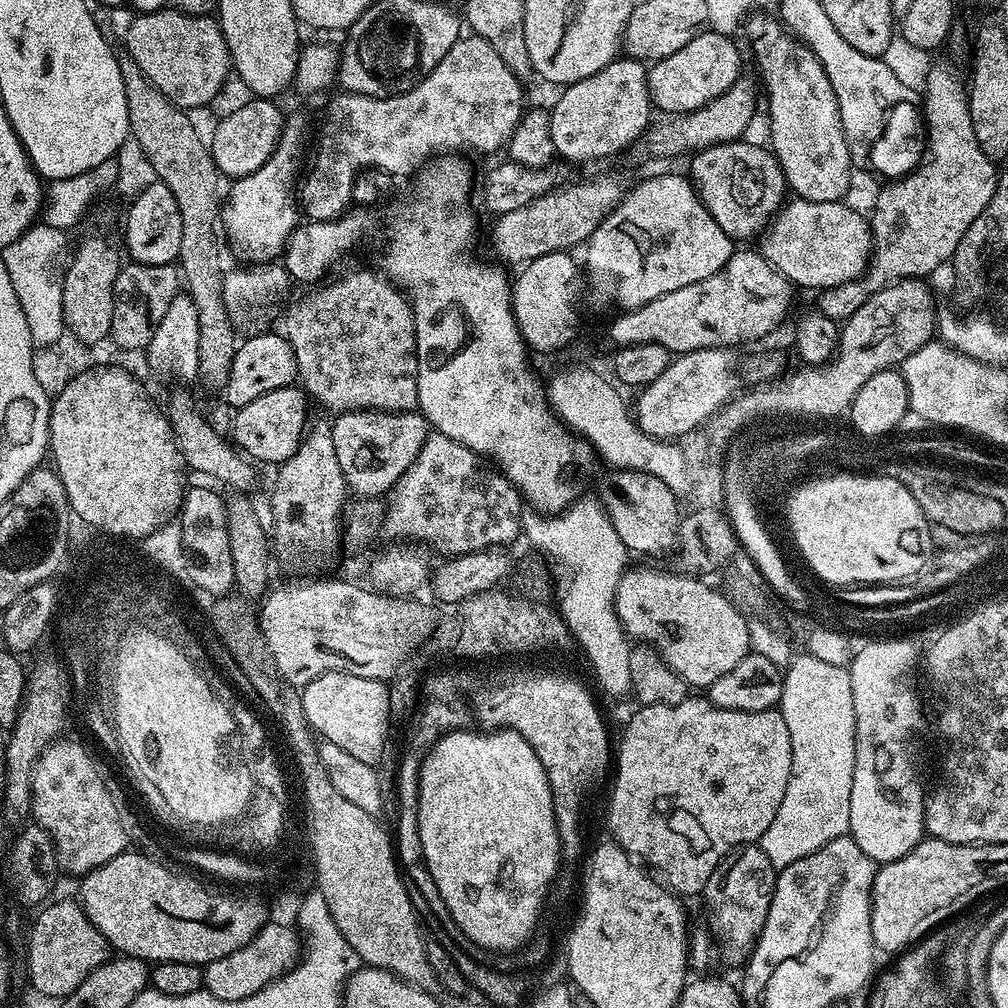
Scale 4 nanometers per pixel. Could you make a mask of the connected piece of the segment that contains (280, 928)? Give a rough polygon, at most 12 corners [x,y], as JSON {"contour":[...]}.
{"contour":[[265,923],[247,947],[203,965],[203,987],[238,1002],[300,959],[297,929]]}

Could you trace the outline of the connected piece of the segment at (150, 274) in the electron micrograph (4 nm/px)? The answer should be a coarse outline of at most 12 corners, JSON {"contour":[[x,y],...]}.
{"contour":[[170,264],[121,267],[111,342],[148,347],[178,293]]}

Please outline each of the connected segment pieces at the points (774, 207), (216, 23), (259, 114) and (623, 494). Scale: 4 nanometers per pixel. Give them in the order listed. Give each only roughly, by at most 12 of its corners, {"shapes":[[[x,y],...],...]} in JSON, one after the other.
{"shapes":[[[725,140],[691,157],[692,186],[733,242],[786,200],[767,147]],[[175,6],[133,17],[123,47],[180,109],[233,67],[219,19]],[[252,98],[222,117],[210,149],[221,177],[254,174],[286,123]],[[609,471],[598,493],[627,551],[678,540],[681,501],[665,482]]]}

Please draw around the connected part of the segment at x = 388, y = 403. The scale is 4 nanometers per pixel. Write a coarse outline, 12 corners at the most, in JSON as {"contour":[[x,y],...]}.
{"contour":[[352,272],[289,306],[303,391],[417,411],[407,295]]}

